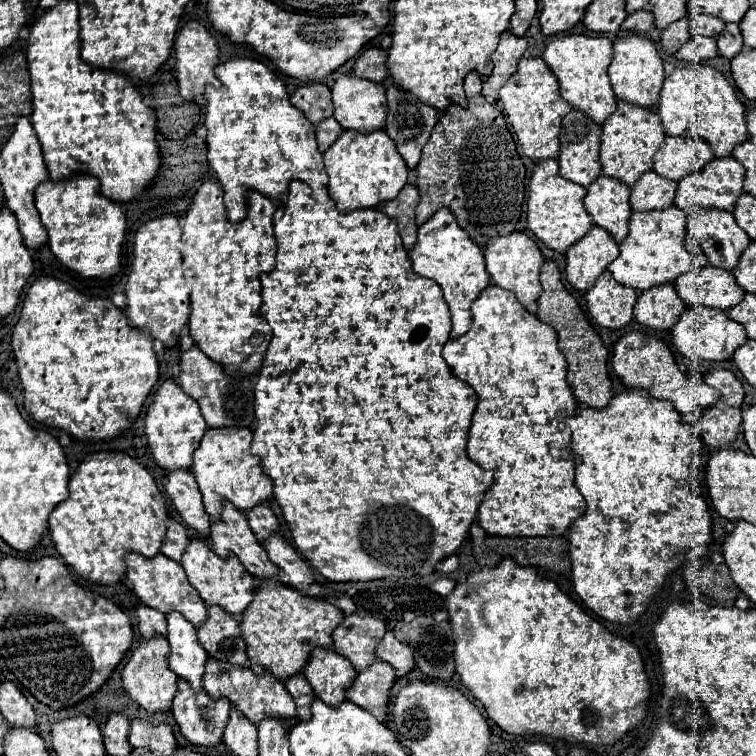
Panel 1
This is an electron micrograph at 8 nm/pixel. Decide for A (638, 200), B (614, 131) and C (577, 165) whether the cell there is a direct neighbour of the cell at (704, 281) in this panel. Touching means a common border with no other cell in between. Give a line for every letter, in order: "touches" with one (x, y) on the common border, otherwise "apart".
A: apart
B: apart
C: apart

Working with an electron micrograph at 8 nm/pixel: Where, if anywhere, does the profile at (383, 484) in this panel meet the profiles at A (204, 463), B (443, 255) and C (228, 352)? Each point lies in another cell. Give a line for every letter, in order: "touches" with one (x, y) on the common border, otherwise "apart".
A: touches (261, 465)
B: touches (439, 288)
C: touches (262, 298)

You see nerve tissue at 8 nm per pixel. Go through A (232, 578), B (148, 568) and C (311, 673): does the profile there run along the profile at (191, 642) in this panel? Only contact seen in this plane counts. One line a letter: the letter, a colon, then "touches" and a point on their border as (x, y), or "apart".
A: apart
B: touches (183, 616)
C: apart

